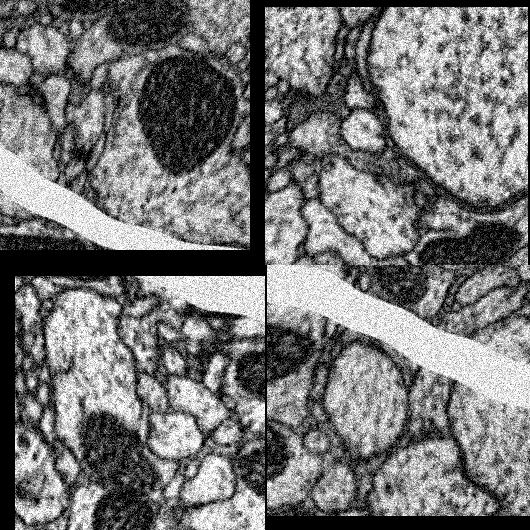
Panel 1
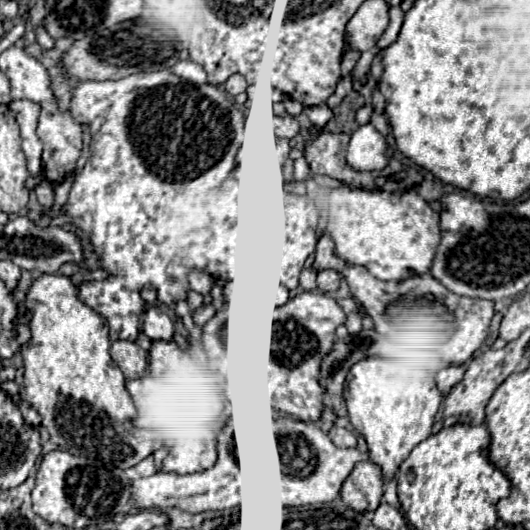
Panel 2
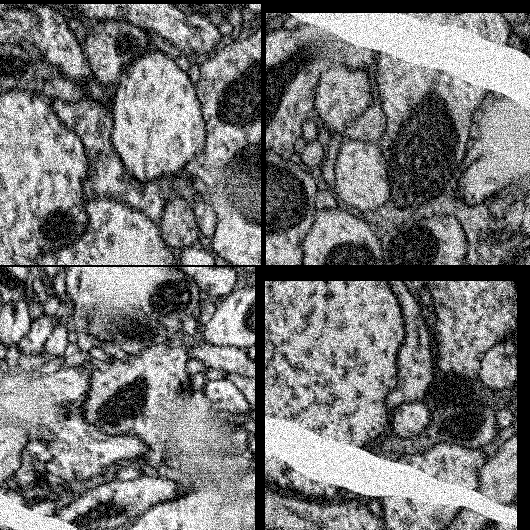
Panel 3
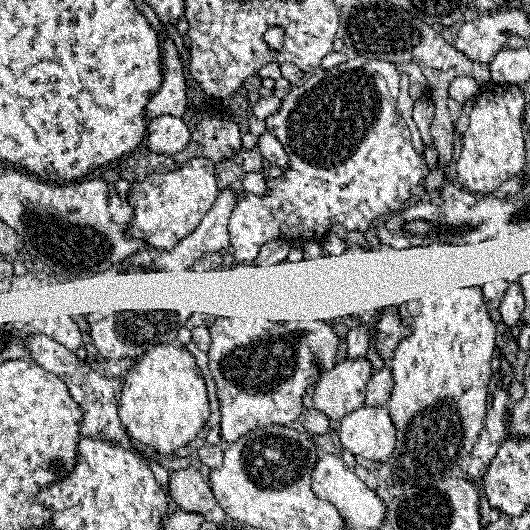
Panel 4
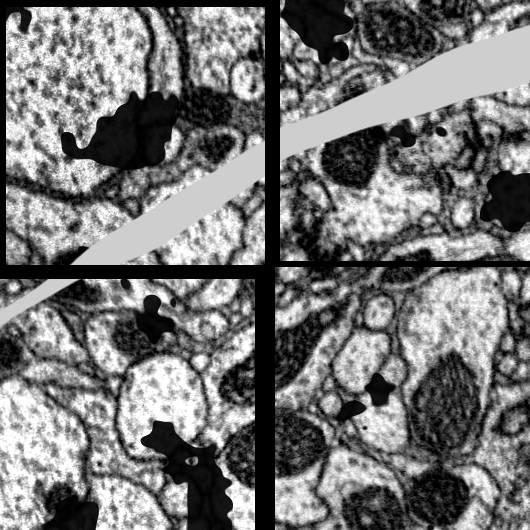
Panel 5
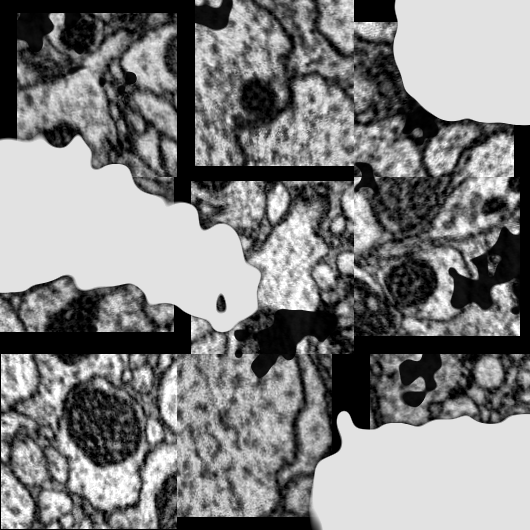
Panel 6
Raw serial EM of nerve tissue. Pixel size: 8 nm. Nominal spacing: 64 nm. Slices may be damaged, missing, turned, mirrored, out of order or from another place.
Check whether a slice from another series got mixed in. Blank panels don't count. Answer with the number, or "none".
none

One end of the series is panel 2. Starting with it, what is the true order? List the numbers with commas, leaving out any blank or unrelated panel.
2, 1, 4, 5, 3, 6

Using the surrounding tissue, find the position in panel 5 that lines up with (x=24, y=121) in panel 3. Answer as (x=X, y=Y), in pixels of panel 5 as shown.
(x=25, y=406)

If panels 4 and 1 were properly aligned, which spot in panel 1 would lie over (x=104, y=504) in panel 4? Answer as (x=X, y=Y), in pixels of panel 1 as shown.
(x=428, y=511)

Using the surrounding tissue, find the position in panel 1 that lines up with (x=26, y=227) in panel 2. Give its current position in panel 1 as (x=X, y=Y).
(x=35, y=231)

